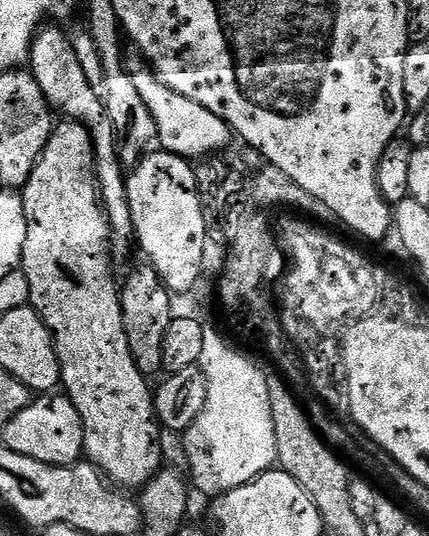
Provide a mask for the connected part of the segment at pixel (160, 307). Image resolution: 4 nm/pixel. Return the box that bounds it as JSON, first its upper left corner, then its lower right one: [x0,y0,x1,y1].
[120,265,174,377]

